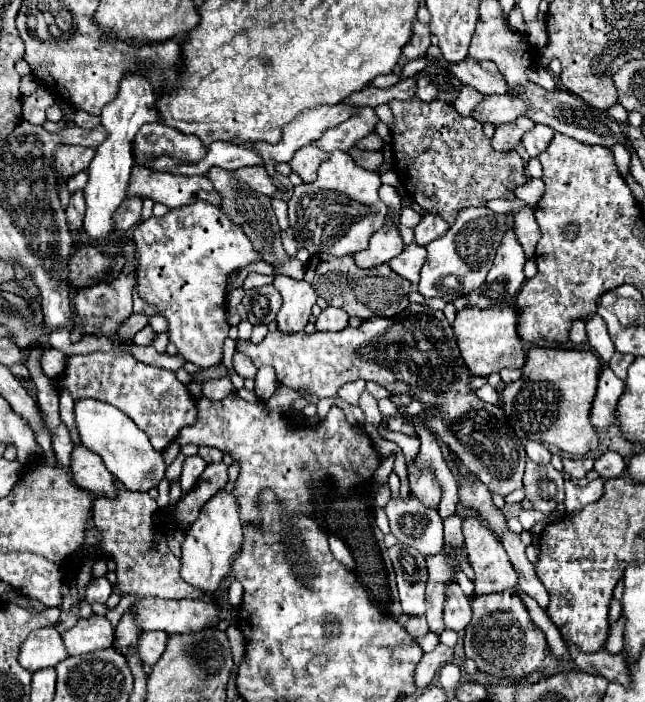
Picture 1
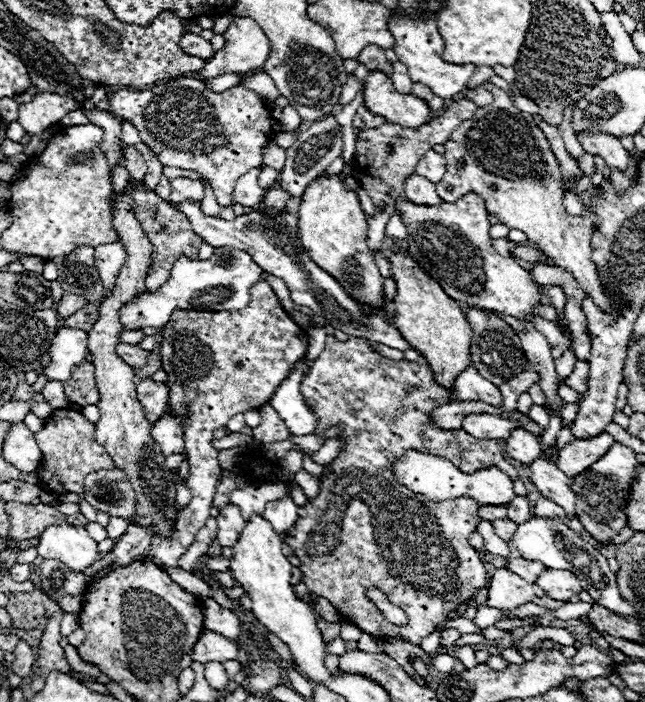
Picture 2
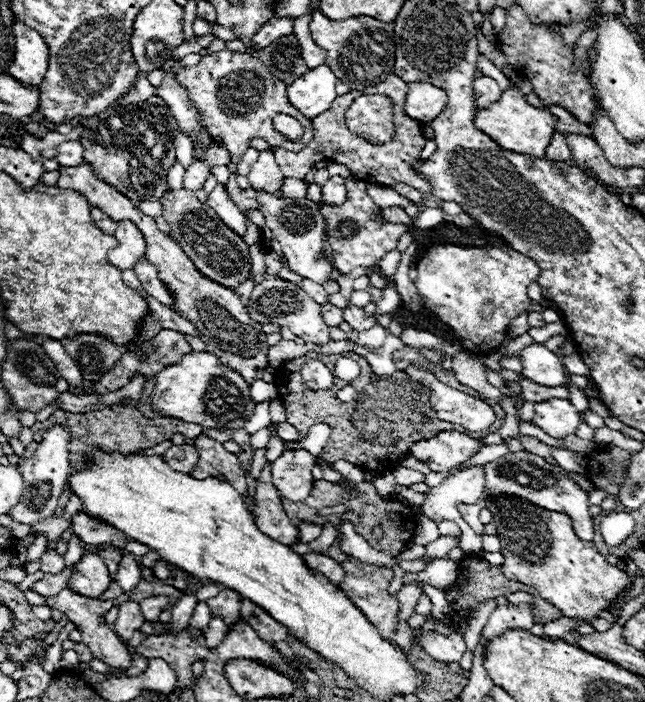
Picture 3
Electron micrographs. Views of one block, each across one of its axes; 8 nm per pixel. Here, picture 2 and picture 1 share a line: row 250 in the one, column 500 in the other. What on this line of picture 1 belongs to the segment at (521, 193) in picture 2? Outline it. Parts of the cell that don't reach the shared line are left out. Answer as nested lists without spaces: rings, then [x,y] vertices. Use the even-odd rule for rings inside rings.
[[[470,514],[464,520],[464,538],[466,538],[466,552],[468,552],[468,562],[474,570],[474,586],[476,586],[476,596],[486,596],[492,592],[504,592],[508,588],[514,588],[518,584],[518,574],[514,572],[504,546],[500,544],[500,540],[494,536],[494,532],[486,526],[482,526],[484,522],[476,516]]]

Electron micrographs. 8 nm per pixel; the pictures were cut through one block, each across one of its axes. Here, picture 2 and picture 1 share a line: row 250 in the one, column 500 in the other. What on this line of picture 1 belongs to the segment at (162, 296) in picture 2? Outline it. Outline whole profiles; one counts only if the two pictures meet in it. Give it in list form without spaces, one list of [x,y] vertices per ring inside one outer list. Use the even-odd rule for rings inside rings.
[[[486,206],[462,208],[458,212],[456,222],[450,226],[450,230],[442,238],[426,246],[428,256],[422,266],[422,278],[418,284],[420,294],[424,298],[438,296],[446,302],[454,302],[456,298],[482,286],[492,266],[496,248],[502,242],[502,236],[506,232],[506,226],[508,226],[506,214],[494,214]]]

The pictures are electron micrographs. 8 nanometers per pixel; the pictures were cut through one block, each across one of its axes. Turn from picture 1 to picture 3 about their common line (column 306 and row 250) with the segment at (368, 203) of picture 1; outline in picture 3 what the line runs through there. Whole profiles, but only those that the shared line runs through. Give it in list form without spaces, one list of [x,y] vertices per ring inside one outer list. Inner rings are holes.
[[[168,188],[158,200],[162,204],[162,218],[172,226],[170,236],[182,246],[182,250],[194,262],[198,272],[208,280],[236,292],[238,286],[246,282],[252,270],[250,246],[234,230],[230,230],[214,210],[202,204],[196,198],[196,192],[188,192],[184,188],[180,190]]]

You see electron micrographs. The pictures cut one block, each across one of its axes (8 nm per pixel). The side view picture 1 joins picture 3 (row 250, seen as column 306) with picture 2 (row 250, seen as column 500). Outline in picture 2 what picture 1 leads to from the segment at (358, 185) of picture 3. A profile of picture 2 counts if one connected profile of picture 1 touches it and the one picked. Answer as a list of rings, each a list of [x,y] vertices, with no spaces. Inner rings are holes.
[[[468,194],[456,204],[440,204],[440,206],[416,206],[408,200],[398,200],[396,210],[402,216],[402,222],[408,230],[408,250],[420,262],[420,266],[440,282],[450,298],[456,302],[468,302],[472,306],[480,306],[484,310],[502,312],[528,322],[528,332],[520,334],[522,350],[532,368],[540,374],[540,388],[546,394],[544,408],[560,414],[564,400],[558,396],[558,382],[554,372],[554,360],[550,356],[550,346],[546,338],[534,330],[534,316],[530,316],[532,308],[540,302],[542,294],[538,284],[534,284],[532,274],[524,270],[518,262],[508,256],[500,256],[492,248],[490,238],[490,222],[484,202],[476,194]]]

